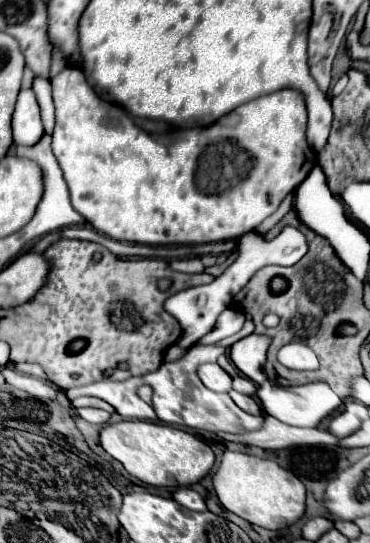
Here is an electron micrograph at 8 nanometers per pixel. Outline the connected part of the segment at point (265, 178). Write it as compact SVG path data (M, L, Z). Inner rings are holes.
M66 67L56 77L52 77L50 83L56 105L52 151L68 183L72 207L98 233L104 233L118 241L144 245L200 245L240 239L242 235L254 231L266 217L270 217L284 201L284 197L306 179L316 163L316 155L306 141L306 97L302 97L298 89L280 89L278 93L268 93L254 101L248 101L228 113L226 121L216 121L210 127L176 129L170 133L154 135L134 125L134 121L128 119L128 115L124 115L122 111L114 109L112 103L100 99L88 85L82 69ZM226 129L238 133L238 145L242 149L250 149L250 155L254 157L254 167L250 169L248 179L240 183L240 187L232 187L222 195L206 195L196 187L198 157L202 155L202 145L206 145L206 137L218 137L222 135L222 131L226 133Z

